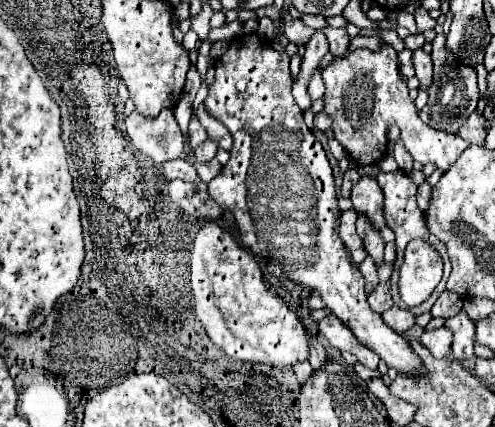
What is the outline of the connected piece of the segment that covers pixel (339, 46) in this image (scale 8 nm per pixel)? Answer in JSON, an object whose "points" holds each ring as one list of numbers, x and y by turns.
{"points":[[324,28,324,34,328,36,328,42,330,42,330,52,336,56,336,58,342,58,346,52,348,52,348,44,350,44,350,36,344,28]]}

